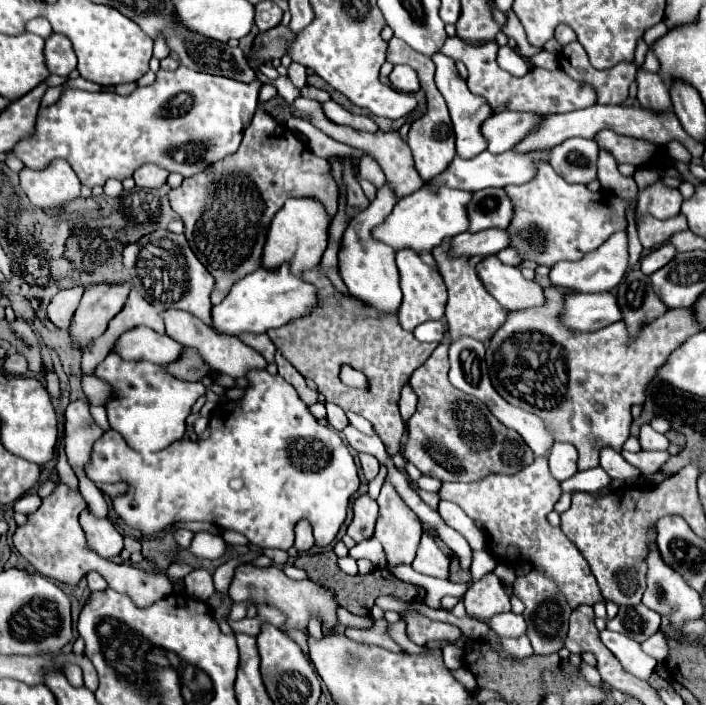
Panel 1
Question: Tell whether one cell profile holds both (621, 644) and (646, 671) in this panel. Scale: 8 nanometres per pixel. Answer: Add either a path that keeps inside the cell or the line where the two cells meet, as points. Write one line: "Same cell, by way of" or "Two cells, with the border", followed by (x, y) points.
Same cell, by way of (636, 656)

